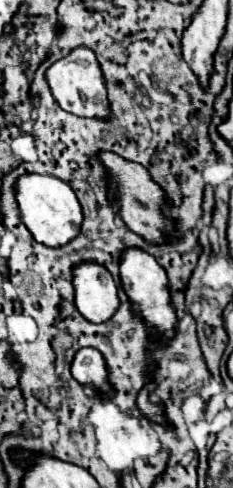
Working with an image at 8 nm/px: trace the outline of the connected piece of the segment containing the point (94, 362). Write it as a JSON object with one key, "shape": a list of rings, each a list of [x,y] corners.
{"shape":[[[82,348],[74,354],[74,360],[70,364],[72,376],[86,388],[100,390],[108,388],[106,382],[106,370],[104,370],[104,358],[96,348]]]}

